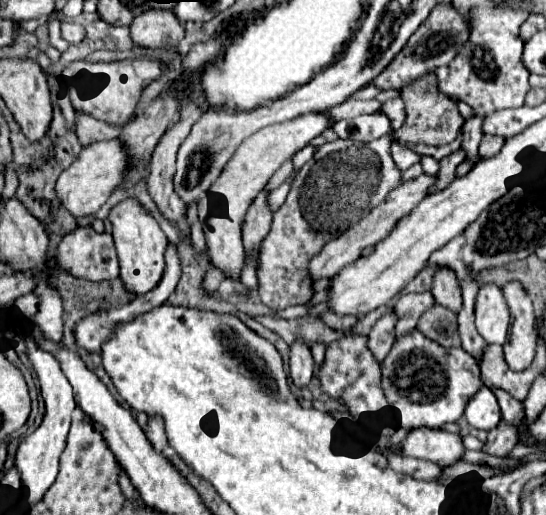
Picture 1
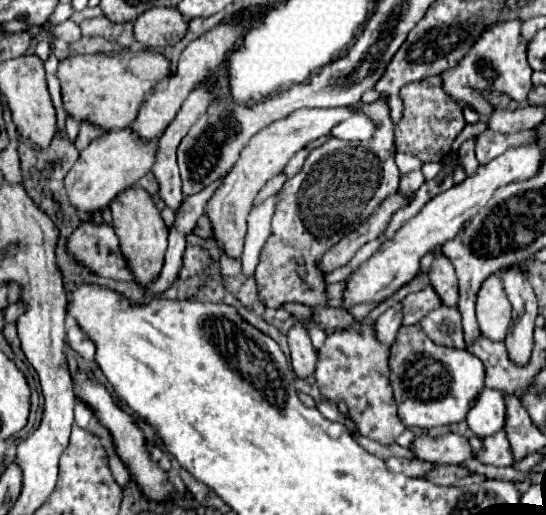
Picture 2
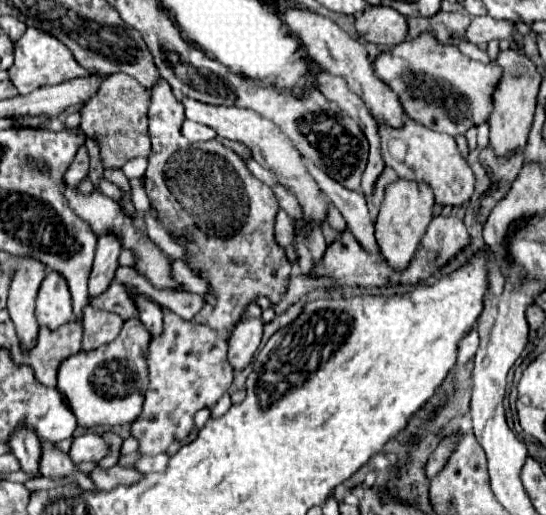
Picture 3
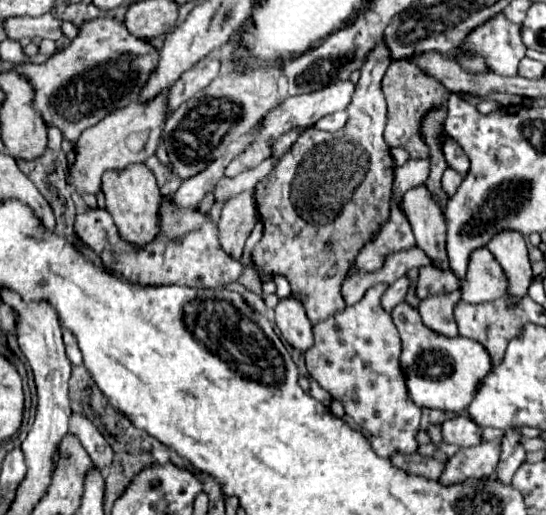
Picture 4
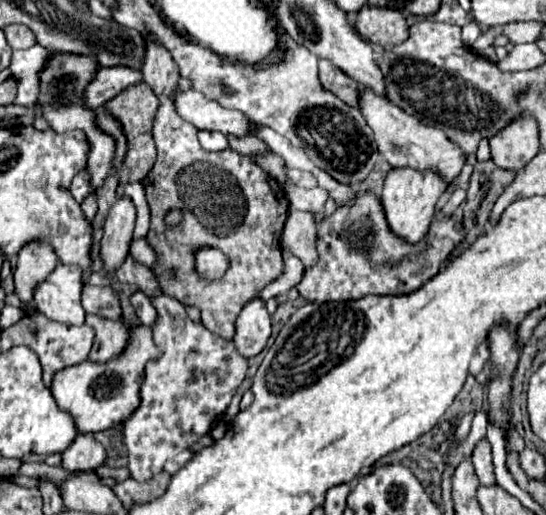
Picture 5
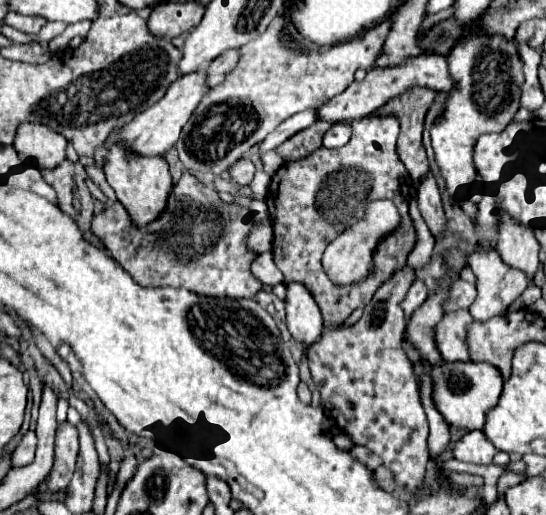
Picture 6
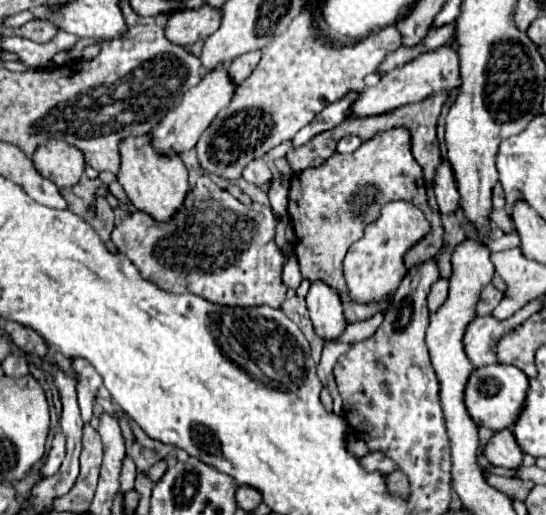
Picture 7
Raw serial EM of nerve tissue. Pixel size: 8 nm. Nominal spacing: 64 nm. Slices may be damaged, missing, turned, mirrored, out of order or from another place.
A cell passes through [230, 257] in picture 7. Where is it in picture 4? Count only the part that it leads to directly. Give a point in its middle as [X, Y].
[188, 252]

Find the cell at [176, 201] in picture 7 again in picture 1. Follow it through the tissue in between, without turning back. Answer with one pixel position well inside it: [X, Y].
[141, 245]

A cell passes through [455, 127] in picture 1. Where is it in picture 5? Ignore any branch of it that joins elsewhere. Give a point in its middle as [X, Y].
[135, 108]

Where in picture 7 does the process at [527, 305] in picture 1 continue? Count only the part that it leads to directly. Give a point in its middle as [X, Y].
[540, 243]

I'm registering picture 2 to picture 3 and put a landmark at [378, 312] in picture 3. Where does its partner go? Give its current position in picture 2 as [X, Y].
[167, 312]

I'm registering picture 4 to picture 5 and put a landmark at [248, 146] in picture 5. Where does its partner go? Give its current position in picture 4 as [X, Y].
[292, 130]

